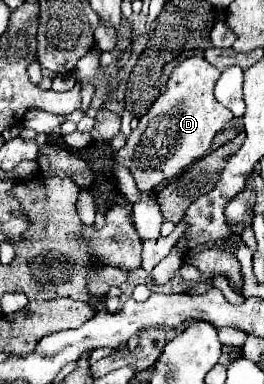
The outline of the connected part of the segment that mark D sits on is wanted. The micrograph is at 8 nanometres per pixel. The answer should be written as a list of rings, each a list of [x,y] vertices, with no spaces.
[[[203,56],[185,58],[177,64],[167,80],[167,88],[151,104],[151,110],[139,118],[139,126],[129,134],[127,144],[115,154],[115,162],[125,166],[141,192],[153,190],[157,184],[171,180],[181,170],[203,158],[219,130],[233,118],[231,110],[213,96],[219,70]]]

